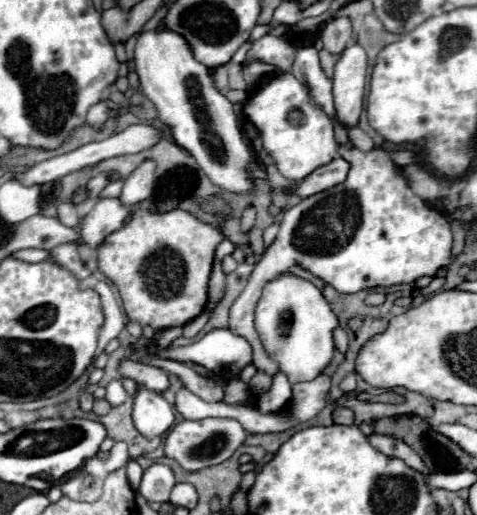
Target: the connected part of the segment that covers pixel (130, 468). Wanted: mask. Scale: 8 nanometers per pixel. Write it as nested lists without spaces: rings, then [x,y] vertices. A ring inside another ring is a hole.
[[[129,461],[129,465],[127,465],[127,477],[129,477],[129,483],[131,483],[133,489],[139,487],[141,475],[143,475],[143,469],[139,467],[139,463],[137,461]]]

